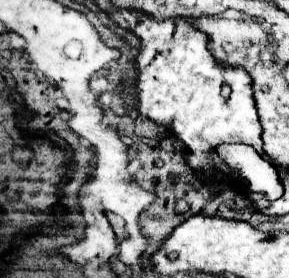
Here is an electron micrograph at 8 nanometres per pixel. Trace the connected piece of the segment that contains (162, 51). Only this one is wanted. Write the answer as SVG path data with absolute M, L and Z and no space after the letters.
M144 18L132 32L142 38L134 108L172 128L190 150L188 162L194 168L204 166L210 148L216 150L222 144L252 144L262 154L262 124L252 94L252 78L240 66L216 62L208 50L208 36L194 26L192 18Z

